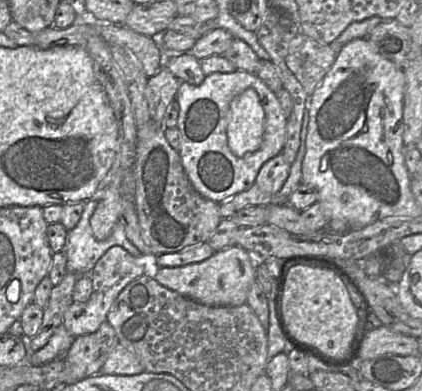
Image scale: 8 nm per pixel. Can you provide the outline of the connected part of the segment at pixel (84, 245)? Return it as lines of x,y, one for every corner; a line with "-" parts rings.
95,200
84,203
84,210
77,225
68,231
64,253
67,257
67,273
90,275
97,261
113,246
120,246
135,257
142,254
126,237
123,224
118,221
111,235
103,241
95,239
90,218
97,206

